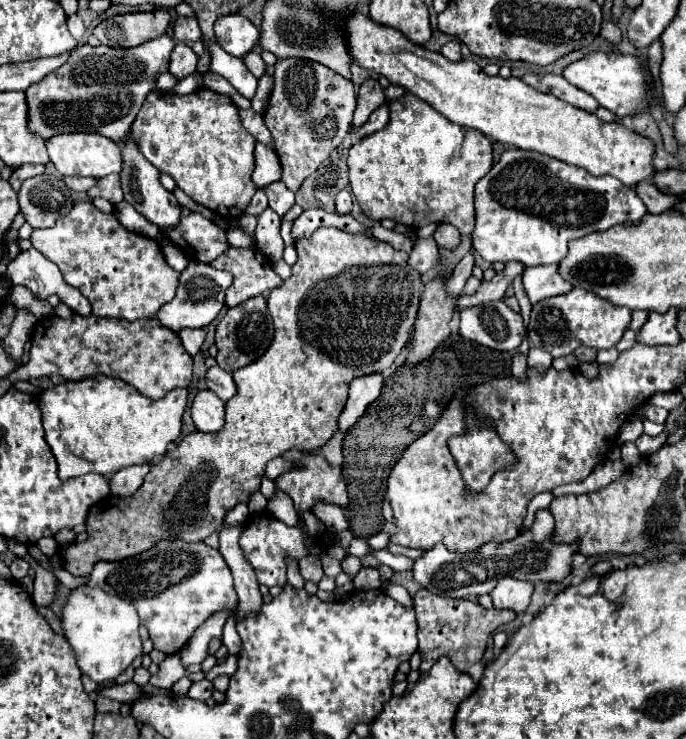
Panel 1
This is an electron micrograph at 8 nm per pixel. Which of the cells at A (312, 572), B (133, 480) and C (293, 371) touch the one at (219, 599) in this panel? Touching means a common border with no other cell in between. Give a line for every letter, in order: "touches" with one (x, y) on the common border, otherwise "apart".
A: apart
B: apart
C: touches (145, 550)

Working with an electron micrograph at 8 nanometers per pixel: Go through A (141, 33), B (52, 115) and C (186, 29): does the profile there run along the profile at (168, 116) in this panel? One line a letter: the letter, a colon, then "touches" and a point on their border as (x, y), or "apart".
A: apart
B: touches (140, 109)
C: apart

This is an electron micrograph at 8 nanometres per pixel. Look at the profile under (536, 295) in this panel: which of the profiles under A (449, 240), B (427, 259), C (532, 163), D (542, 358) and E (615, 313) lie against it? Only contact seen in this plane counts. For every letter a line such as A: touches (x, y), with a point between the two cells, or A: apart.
A: apart
B: apart
C: touches (541, 264)
D: apart
E: touches (553, 296)

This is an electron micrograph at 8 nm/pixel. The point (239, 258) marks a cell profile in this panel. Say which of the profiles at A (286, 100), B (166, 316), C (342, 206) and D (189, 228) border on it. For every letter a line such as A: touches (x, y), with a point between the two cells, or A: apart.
A: apart
B: touches (225, 271)
C: apart
D: touches (218, 255)

